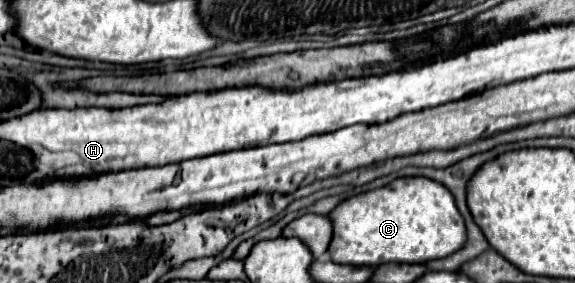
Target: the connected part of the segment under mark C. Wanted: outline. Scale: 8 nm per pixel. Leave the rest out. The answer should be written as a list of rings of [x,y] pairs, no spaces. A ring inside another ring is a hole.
[[[396,178],[388,186],[342,200],[330,214],[332,240],[328,252],[336,264],[378,266],[386,262],[424,264],[464,246],[464,220],[452,194],[428,178]]]

